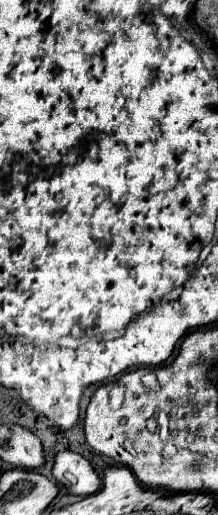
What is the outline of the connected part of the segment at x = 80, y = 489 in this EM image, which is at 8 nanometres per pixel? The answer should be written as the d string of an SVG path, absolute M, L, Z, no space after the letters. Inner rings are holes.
M59 452L53 464L53 478L63 484L71 494L91 496L101 488L101 480L89 460L75 452ZM69 474L69 480L67 480Z

